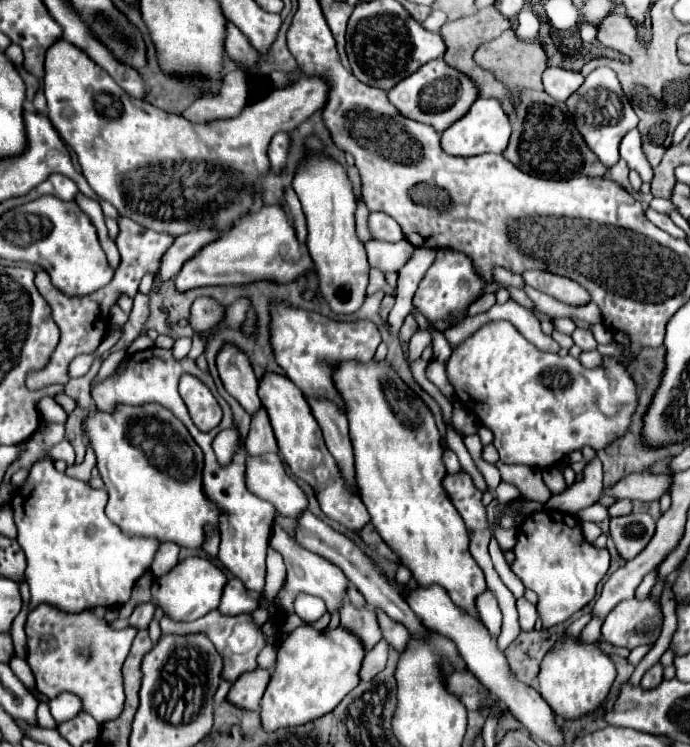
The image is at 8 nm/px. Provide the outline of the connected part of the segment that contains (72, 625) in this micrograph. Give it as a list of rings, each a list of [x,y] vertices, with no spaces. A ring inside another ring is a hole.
[[[38,604],[28,616],[26,636],[26,662],[30,664],[36,678],[36,688],[42,694],[46,694],[48,698],[58,696],[58,692],[78,694],[84,702],[84,710],[98,724],[120,716],[124,708],[120,670],[136,636],[134,628],[114,630],[92,610],[66,614],[50,604]]]

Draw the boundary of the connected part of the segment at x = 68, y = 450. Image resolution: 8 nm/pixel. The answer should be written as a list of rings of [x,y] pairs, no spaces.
[[[64,440],[64,442],[58,442],[56,446],[48,448],[44,458],[48,458],[48,460],[64,460],[70,466],[70,464],[74,464],[74,448],[70,446],[68,440]]]

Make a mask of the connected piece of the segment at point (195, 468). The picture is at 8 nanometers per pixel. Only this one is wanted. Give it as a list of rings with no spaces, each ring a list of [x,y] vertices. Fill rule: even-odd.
[[[160,404],[124,406],[124,410],[96,410],[82,420],[82,432],[90,442],[96,468],[108,492],[108,518],[124,532],[138,536],[158,536],[162,542],[176,542],[186,548],[200,548],[204,542],[204,526],[218,522],[218,508],[206,500],[202,492],[202,450],[192,440],[190,432]]]

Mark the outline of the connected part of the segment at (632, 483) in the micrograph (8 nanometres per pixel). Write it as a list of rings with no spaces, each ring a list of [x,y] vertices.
[[[632,472],[618,480],[616,484],[602,488],[604,496],[626,496],[628,500],[652,502],[660,500],[672,488],[670,474],[652,474],[652,472]]]

